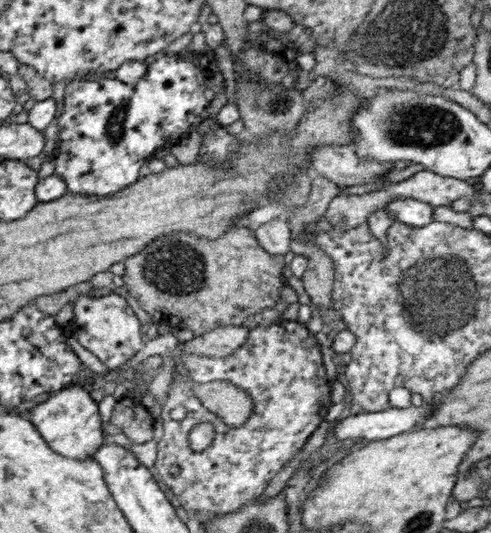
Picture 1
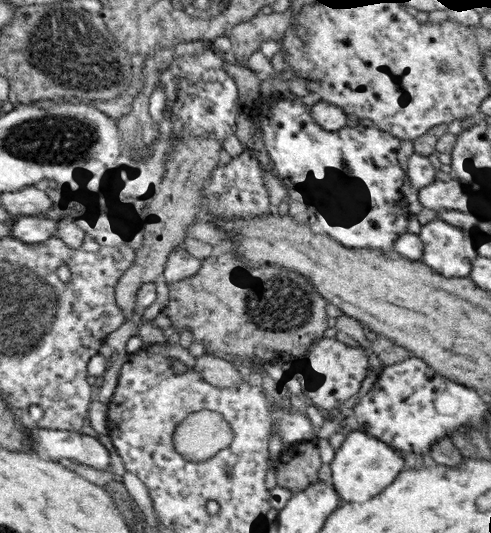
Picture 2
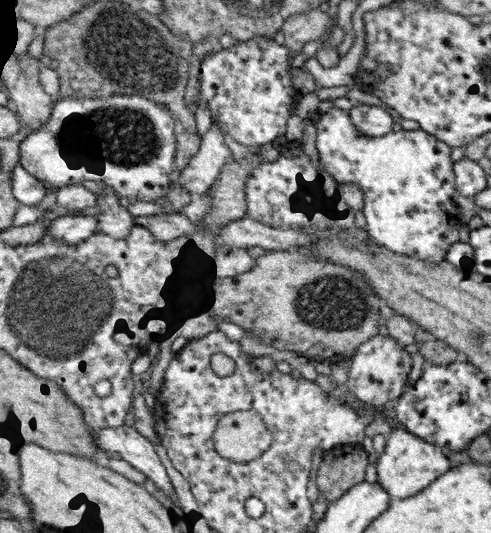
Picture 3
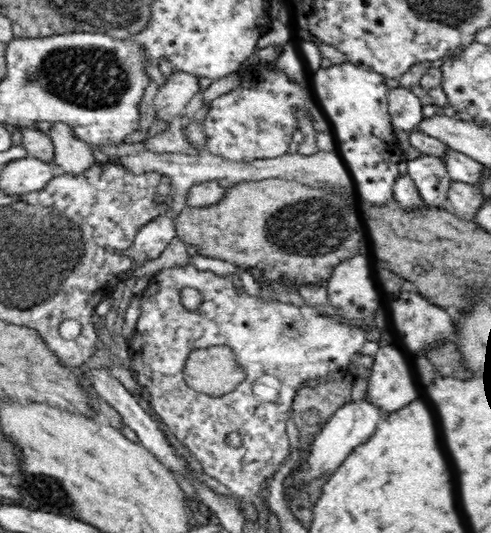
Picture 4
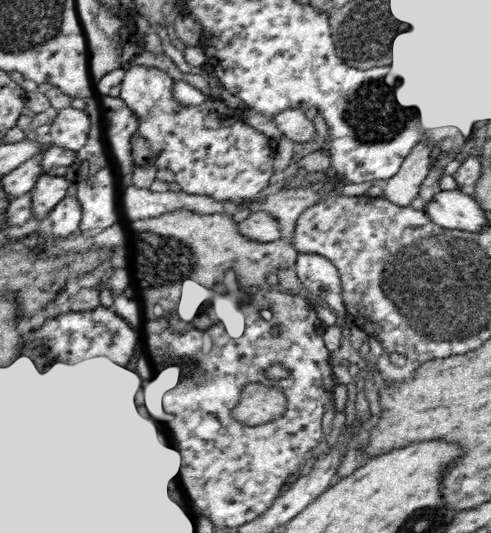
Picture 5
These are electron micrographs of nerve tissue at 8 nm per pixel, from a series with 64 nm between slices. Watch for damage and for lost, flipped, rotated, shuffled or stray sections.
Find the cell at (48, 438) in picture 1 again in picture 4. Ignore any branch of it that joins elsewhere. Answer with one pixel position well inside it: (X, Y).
(398, 378)

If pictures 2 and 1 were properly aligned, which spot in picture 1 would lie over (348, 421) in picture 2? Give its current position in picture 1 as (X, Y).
(88, 373)

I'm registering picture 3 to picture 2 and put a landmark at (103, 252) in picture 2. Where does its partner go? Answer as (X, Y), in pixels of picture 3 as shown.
(152, 250)

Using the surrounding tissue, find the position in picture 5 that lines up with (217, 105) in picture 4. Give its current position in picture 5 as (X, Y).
(258, 141)

